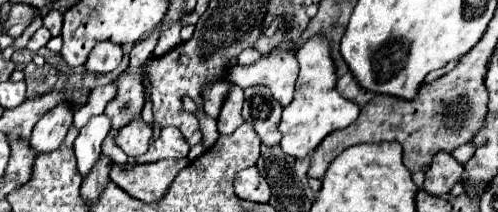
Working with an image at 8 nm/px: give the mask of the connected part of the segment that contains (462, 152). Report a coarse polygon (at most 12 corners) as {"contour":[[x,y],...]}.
{"contour":[[473,142],[459,146],[453,156],[459,162],[469,162],[475,154]]}

